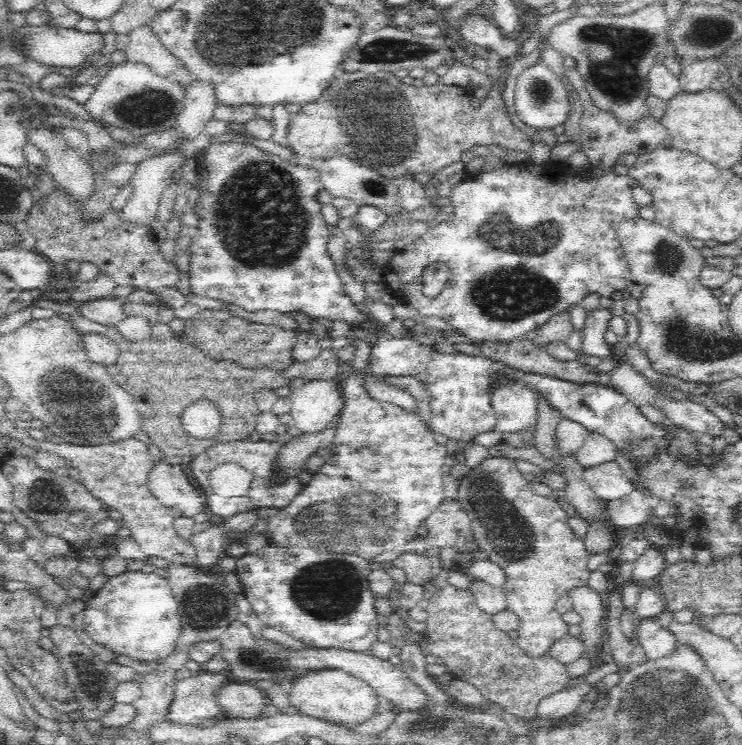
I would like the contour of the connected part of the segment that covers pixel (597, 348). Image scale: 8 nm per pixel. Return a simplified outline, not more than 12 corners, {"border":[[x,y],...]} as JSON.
{"border":[[609,309],[587,313],[582,347],[577,354],[600,358],[608,354],[605,332]]}

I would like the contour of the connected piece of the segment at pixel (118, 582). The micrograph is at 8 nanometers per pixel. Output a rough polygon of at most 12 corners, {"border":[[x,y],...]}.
{"border":[[110,577],[84,632],[115,654],[160,660],[180,636],[166,578]]}

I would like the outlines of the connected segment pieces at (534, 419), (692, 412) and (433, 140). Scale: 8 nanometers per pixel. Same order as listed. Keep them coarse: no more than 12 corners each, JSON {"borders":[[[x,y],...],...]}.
{"borders":[[[520,382],[492,397],[496,430],[518,432],[539,422],[536,391]],[[668,397],[656,407],[678,426],[715,438],[724,422],[700,402]],[[340,68],[292,114],[298,158],[399,180],[474,146],[528,153],[500,77],[415,88]]]}

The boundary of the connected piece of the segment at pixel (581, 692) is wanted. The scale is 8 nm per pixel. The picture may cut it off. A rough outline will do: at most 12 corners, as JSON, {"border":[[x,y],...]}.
{"border":[[584,677],[539,702],[537,716],[574,714],[591,687]]}

